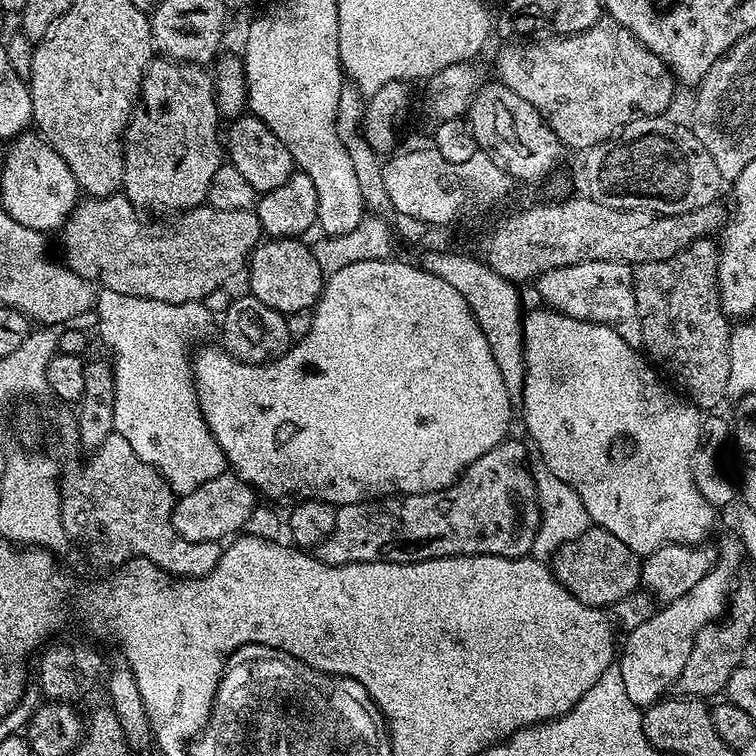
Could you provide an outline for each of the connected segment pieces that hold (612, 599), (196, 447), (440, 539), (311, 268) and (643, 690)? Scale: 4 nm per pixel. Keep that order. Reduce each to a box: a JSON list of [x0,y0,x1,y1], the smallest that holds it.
[[550,526,641,610],[95,288,225,497],[314,438,540,566],[246,239,326,313],[618,552,740,710]]

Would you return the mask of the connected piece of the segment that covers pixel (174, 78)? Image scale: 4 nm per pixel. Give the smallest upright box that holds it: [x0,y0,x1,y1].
[122,58,226,214]

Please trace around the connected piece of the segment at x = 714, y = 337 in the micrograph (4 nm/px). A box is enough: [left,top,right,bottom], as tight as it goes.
[632,238,732,410]

